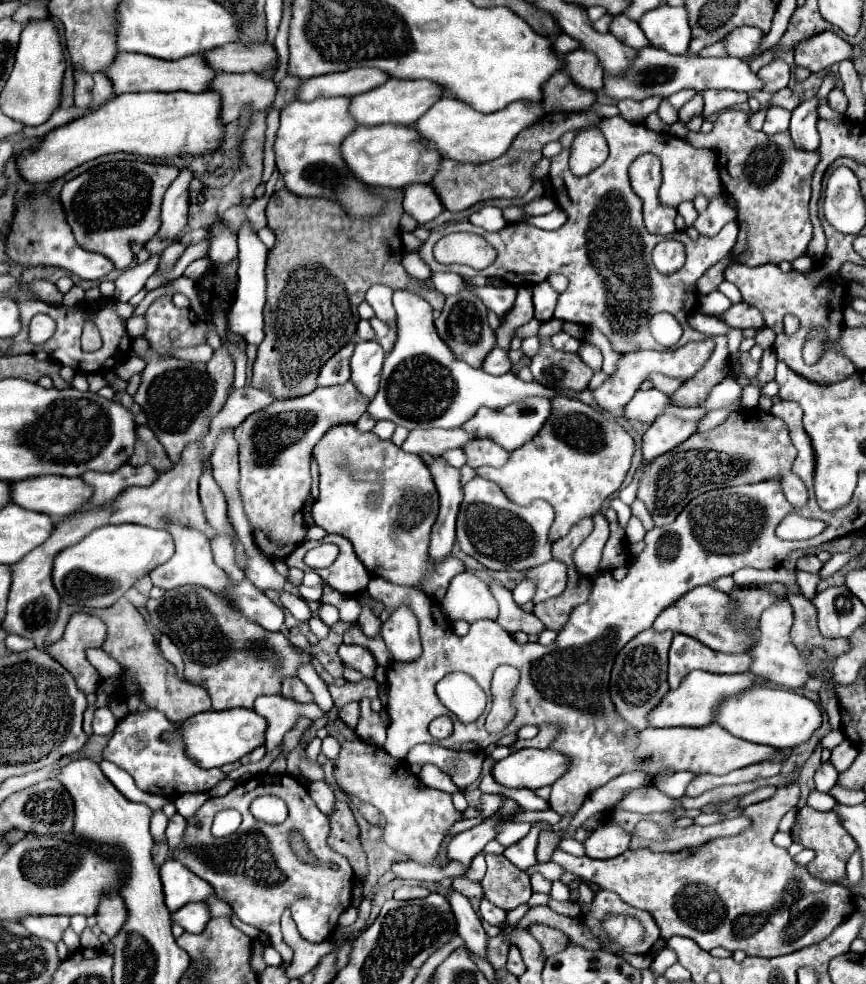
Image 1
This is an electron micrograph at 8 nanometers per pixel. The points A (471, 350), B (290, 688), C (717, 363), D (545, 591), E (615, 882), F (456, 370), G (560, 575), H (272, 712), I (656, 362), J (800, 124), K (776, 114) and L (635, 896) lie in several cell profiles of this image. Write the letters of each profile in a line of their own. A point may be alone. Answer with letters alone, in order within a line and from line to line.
A
B
C
D G
E L
F
H
I
J
K

